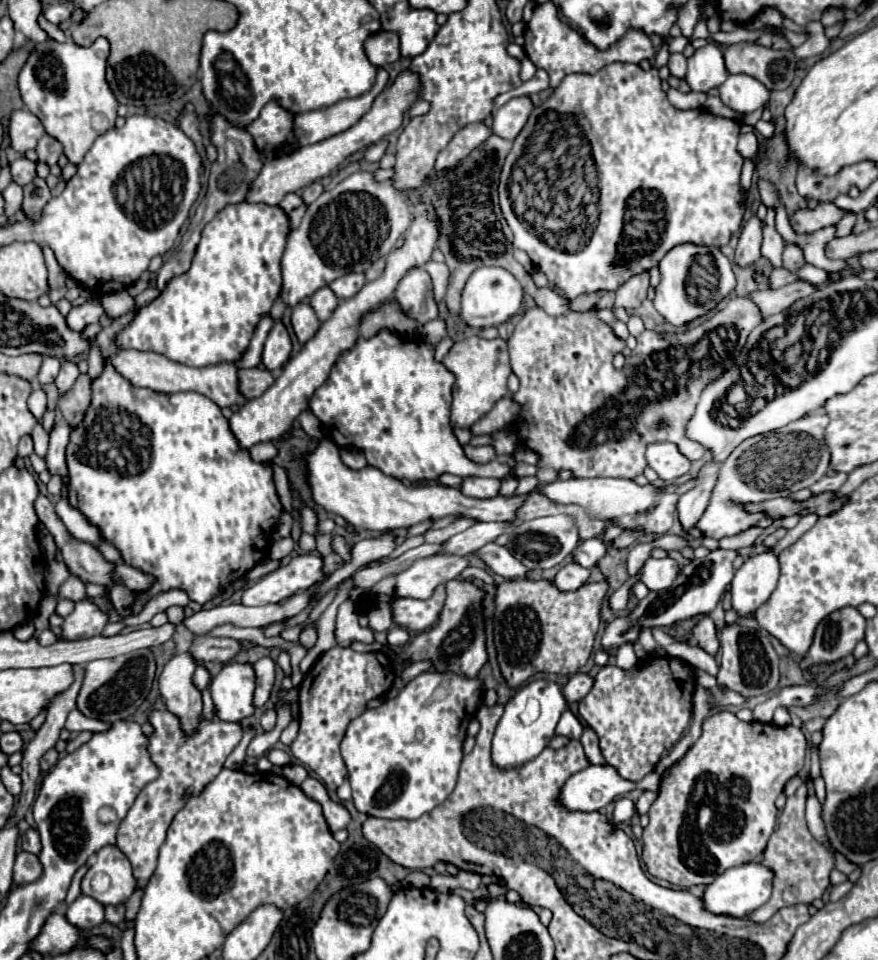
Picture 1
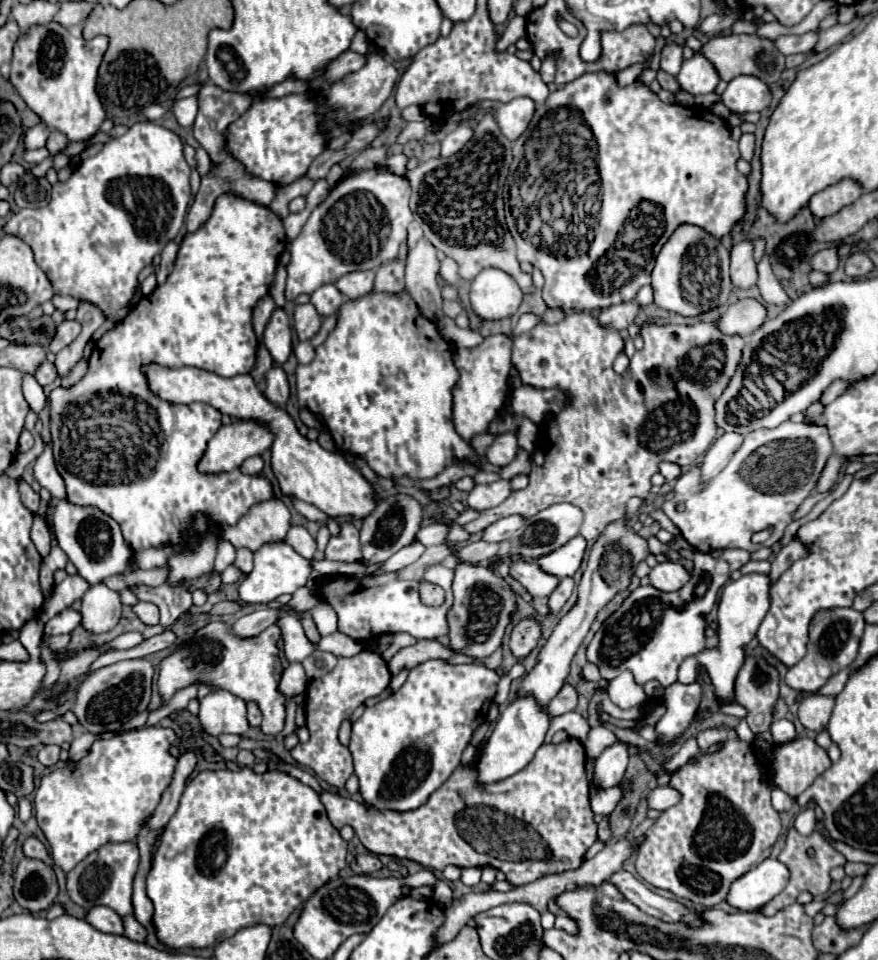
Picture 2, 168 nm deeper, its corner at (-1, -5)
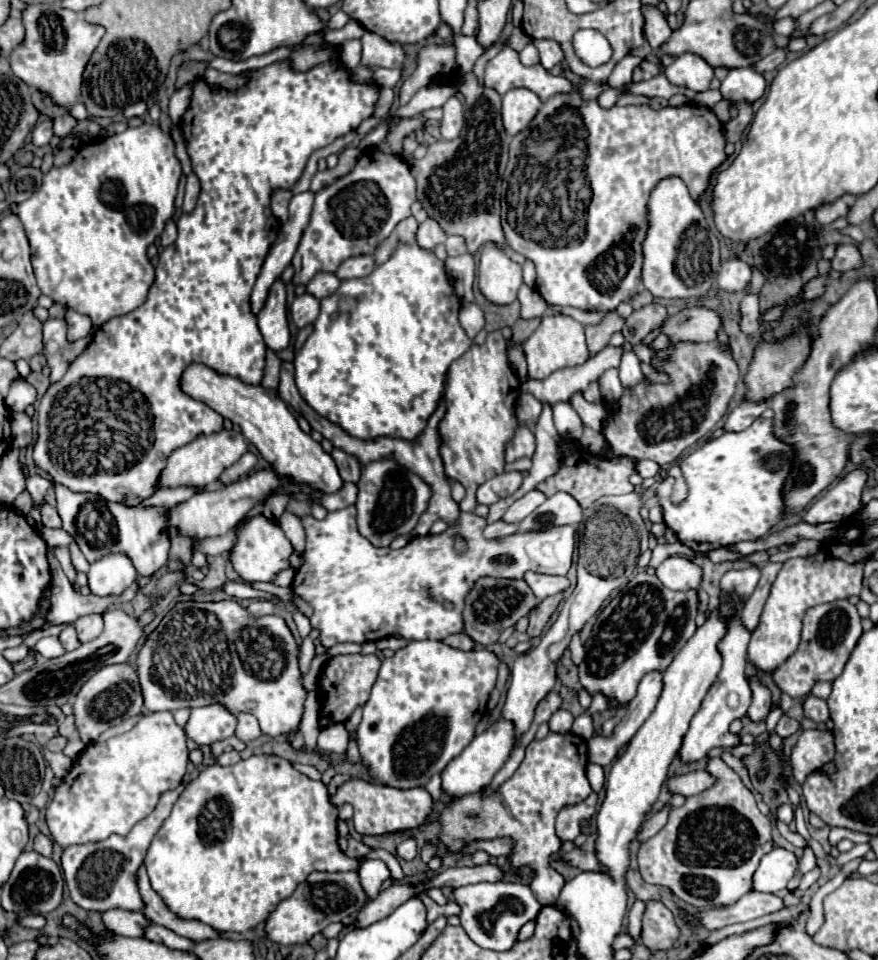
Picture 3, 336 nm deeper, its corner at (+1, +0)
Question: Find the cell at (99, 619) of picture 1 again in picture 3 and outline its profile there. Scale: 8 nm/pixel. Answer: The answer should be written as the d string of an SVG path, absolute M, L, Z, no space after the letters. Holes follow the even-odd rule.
M123 552L107 554L101 560L91 564L89 570L89 588L97 596L121 594L137 578L137 570L131 564L129 556Z

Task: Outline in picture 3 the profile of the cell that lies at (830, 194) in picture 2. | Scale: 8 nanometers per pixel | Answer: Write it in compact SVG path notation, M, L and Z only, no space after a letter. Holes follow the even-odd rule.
M845 194L845 196L841 196L837 202L833 202L833 204L829 204L829 206L821 206L821 208L817 208L815 210L815 216L817 216L817 220L821 222L821 224L831 224L831 222L835 222L837 218L841 218L841 216L847 216L847 212L849 212L849 208L855 204L855 196L853 194Z

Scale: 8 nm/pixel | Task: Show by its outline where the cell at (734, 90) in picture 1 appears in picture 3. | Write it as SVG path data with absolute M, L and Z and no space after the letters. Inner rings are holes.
M731 68L727 78L721 82L719 90L723 98L731 102L739 102L739 100L755 102L765 92L765 78L753 68Z

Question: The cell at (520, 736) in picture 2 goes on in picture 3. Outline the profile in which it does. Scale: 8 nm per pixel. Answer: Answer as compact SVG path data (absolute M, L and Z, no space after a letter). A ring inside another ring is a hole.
M505 720L495 722L483 734L475 736L465 746L465 750L443 768L443 772L441 772L441 790L445 794L449 794L451 798L461 798L461 796L467 796L467 794L481 792L491 782L491 778L497 774L497 770L505 764L505 760L509 758L509 754L513 750L513 744L515 744L513 724L509 724Z

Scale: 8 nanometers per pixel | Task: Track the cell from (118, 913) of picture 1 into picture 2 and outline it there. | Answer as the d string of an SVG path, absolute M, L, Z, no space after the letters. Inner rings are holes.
M133 915L123 917L123 929L125 929L125 935L133 941L143 941L145 939L145 929L135 921Z

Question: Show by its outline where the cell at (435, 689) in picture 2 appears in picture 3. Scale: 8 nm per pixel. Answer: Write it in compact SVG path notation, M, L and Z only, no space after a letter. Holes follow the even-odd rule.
M439 640L409 642L399 648L393 658L381 662L377 682L373 684L371 698L363 706L363 720L357 730L361 760L369 766L375 782L395 788L425 786L435 772L441 772L457 752L461 752L475 736L475 726L487 710L487 698L497 682L499 658L485 650L473 648L469 652L451 648Z

